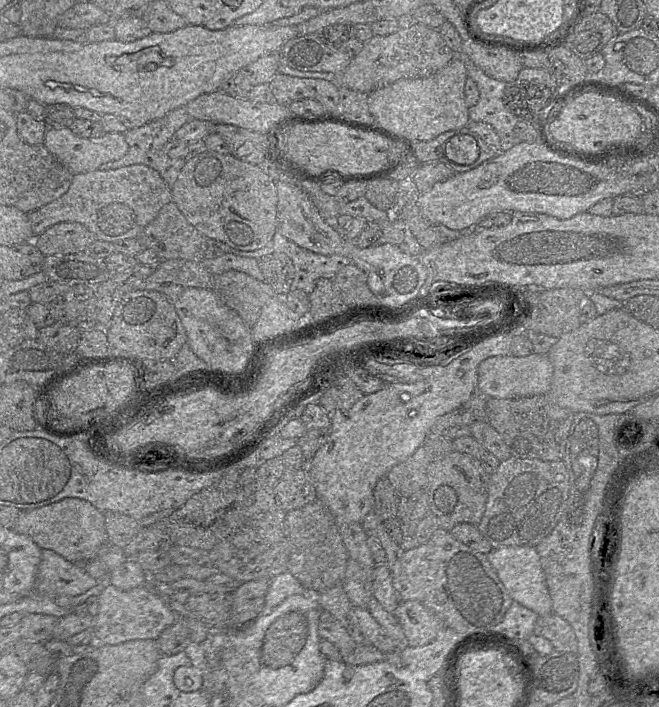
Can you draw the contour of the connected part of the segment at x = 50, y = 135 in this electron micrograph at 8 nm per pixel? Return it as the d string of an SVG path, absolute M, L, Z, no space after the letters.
M69 127L48 128L44 147L73 175L97 170L128 151L124 133L106 132L100 138L82 138Z

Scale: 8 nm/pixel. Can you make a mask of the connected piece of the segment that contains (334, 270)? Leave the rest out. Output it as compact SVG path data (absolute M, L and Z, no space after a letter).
M279 230L265 247L254 251L237 250L224 242L215 241L223 253L240 257L258 260L274 252L286 254L295 270L290 290L303 290L308 295L314 290L319 278L333 279L340 269L352 263L349 258L341 255L323 255L302 248L284 237Z

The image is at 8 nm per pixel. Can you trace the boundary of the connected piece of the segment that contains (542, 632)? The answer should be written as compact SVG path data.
M553 612L538 617L533 634L548 639L556 651L574 653L578 656L578 641L572 626Z

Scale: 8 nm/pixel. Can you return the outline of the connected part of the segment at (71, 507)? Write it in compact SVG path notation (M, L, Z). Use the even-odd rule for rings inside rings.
M75 497L35 509L21 510L12 530L30 537L40 549L52 550L73 564L83 564L95 558L99 549L108 543L103 512L87 500Z

